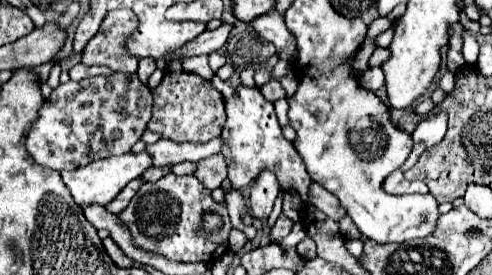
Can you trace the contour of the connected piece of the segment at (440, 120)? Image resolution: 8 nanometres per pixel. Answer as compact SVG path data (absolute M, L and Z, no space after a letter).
M439 111L435 115L429 115L411 133L413 149L409 155L421 155L425 149L437 145L445 137L445 131L447 131L447 113Z

